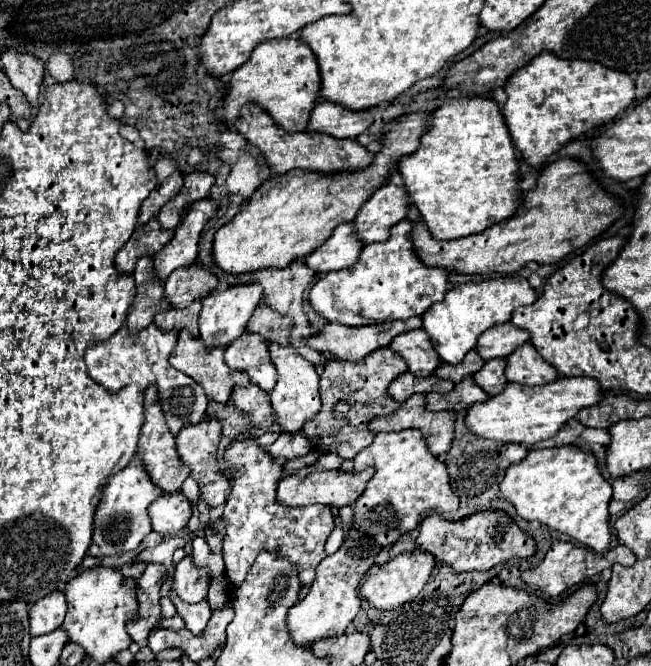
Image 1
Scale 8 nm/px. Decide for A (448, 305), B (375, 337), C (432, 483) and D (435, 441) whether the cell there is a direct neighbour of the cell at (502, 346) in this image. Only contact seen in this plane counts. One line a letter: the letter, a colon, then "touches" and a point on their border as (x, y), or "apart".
A: touches (488, 329)
B: apart
C: apart
D: apart

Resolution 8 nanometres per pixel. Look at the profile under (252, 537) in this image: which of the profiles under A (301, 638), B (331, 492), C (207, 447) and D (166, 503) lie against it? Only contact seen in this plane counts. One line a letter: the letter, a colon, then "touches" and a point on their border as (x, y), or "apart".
A: touches (314, 572)
B: touches (294, 506)
C: touches (230, 486)
D: apart

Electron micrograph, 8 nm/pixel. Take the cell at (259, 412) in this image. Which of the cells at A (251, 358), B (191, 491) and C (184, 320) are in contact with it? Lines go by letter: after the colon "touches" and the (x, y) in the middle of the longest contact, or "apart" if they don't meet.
A: touches (260, 388)
B: apart
C: apart

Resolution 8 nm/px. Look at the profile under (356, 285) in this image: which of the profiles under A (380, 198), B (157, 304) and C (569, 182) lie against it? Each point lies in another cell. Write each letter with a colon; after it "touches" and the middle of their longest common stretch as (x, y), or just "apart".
A: touches (388, 233)
B: apart
C: touches (417, 255)

